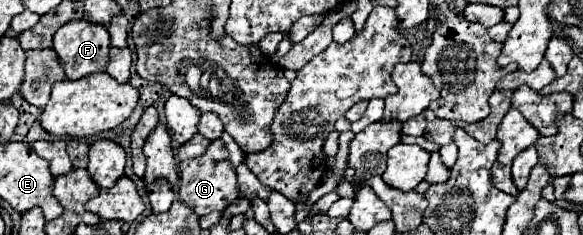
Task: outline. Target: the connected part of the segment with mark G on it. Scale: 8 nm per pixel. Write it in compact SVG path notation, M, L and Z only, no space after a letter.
M222 139L212 141L204 155L194 157L194 159L186 159L180 163L178 197L182 203L190 205L199 216L206 215L213 210L223 211L228 203L232 203L238 197L236 173L228 161L228 151L226 151Z

